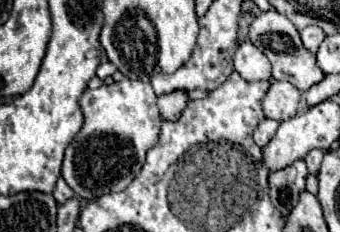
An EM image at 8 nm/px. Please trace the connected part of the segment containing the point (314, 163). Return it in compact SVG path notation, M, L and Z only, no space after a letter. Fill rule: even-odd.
M312 150L312 152L304 158L304 162L308 164L310 174L318 176L318 170L320 170L320 164L322 164L322 156L324 156L324 152L322 152L322 150Z

